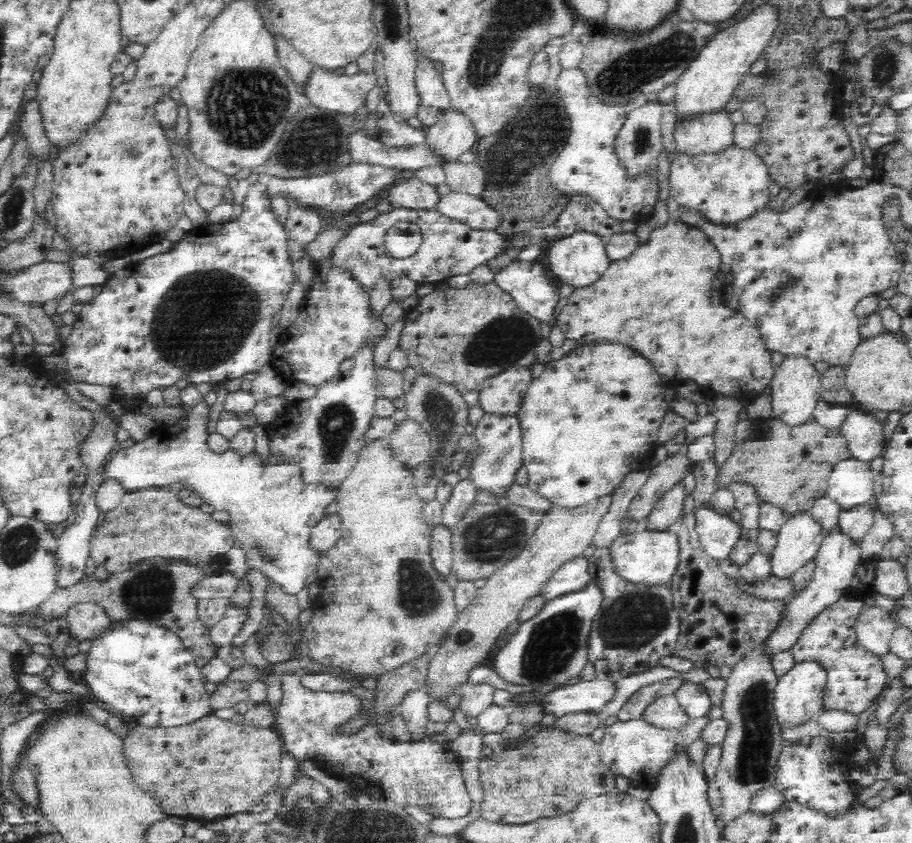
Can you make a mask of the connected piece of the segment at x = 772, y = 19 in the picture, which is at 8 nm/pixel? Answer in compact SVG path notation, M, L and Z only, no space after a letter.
M772 3L756 5L748 16L733 26L716 31L697 52L696 58L677 78L674 107L678 120L684 117L724 110L734 91L749 73L752 63L766 53L775 30L780 25L780 7Z

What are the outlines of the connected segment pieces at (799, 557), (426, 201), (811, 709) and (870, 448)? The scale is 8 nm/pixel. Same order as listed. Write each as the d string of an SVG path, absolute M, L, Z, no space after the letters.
M808 511L788 515L770 556L770 575L778 580L791 580L798 568L812 562L824 538L822 529Z
M415 176L396 182L388 191L387 198L392 208L431 210L436 209L441 196L435 186Z
M816 659L795 661L792 668L778 679L775 686L774 707L779 726L784 728L798 727L814 718L818 707L823 704L825 688L828 682L828 671L824 664Z
M848 405L847 417L839 430L847 440L852 458L870 463L881 456L885 446L883 423L868 412Z

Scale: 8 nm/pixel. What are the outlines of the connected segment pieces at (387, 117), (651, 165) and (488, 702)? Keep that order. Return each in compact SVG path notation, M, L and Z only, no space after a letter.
M380 90L375 116L374 138L388 148L410 146L425 140L426 129L406 126L388 107L386 92Z
M650 97L650 100L644 106L627 111L626 122L616 136L616 153L618 153L620 161L628 167L630 175L658 168L657 158L663 148L660 136L662 113L662 105L656 97Z
M466 680L453 688L453 693L460 695L460 710L468 717L478 717L493 704L494 686L482 680Z

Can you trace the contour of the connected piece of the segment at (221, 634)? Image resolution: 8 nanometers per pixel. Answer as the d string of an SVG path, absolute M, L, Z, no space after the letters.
M229 599L222 619L209 629L209 637L216 648L231 644L234 636L242 630L244 622L248 620L248 609Z

